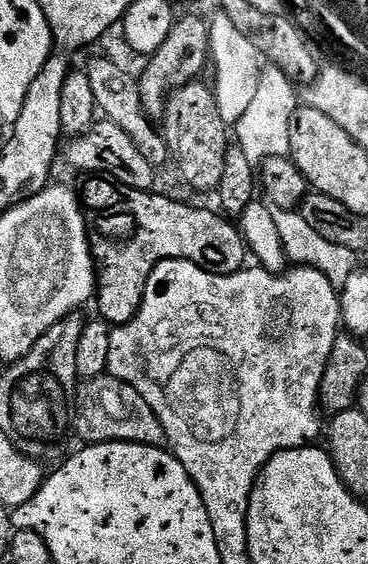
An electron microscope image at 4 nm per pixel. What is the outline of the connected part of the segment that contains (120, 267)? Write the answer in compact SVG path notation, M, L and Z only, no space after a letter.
M102 174L87 180L80 191L80 203L89 227L102 235L91 235L90 251L97 264L97 315L107 324L127 324L138 313L148 278L162 260L191 260L222 276L241 272L247 263L248 249L241 231L225 215L201 212L166 196L153 196L153 191L129 188Z

